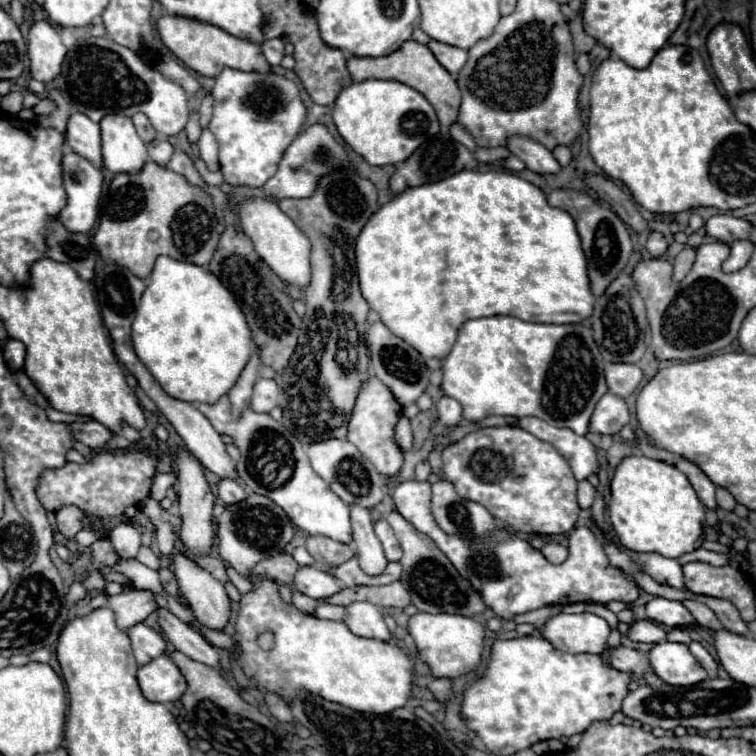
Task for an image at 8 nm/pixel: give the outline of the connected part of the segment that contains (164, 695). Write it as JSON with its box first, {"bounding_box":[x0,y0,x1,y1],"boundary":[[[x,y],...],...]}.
{"bounding_box":[138,656,186,704],"boundary":[[[158,656],[150,664],[140,666],[138,684],[146,700],[170,704],[186,692],[186,680],[170,656]]]}

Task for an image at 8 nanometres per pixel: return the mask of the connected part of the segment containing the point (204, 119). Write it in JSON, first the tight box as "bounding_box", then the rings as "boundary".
{"bounding_box":[198,96,212,128],"boundary":[[[206,96],[202,100],[202,106],[200,106],[198,114],[200,114],[200,126],[208,128],[208,122],[210,122],[210,116],[212,116],[212,98],[210,96]]]}

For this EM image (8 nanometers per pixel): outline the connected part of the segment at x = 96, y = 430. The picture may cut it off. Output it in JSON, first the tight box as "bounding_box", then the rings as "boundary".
{"bounding_box":[68,420,112,450],"boundary":[[[86,420],[86,422],[70,422],[68,424],[74,440],[90,446],[92,450],[102,450],[106,440],[112,436],[112,432],[102,426],[100,422],[96,420]]]}

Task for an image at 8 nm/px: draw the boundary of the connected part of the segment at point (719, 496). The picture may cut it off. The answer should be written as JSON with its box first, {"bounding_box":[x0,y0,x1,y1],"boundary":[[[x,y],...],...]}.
{"bounding_box":[716,488,736,512],"boundary":[[[716,488],[716,500],[718,500],[718,506],[722,510],[728,510],[728,512],[732,512],[734,506],[736,506],[734,496],[728,490],[724,490],[724,488]]]}

